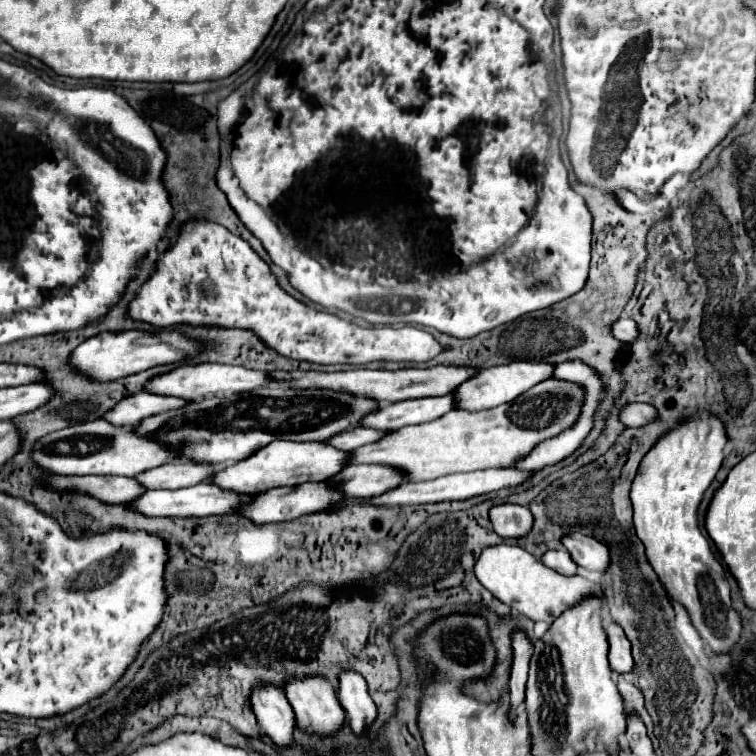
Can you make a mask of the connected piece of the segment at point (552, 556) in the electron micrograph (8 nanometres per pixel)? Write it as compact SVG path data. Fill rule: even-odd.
M563 547L553 549L553 551L547 551L541 561L543 561L547 567L555 569L557 573L561 573L561 575L575 575L575 573L577 573L575 561L571 559L571 555L569 555Z

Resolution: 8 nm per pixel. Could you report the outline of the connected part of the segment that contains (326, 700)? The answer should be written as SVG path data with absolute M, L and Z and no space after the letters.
M307 677L307 679L295 679L291 683L287 683L285 695L295 711L297 717L297 727L307 733L307 735L317 735L317 737L333 737L337 735L343 725L345 725L345 711L339 705L339 697L335 693L335 689L331 687L331 683L323 677Z

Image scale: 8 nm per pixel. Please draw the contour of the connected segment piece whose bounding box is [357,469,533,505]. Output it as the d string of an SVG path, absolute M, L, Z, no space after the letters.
M487 469L487 471L473 471L473 473L459 473L459 475L447 475L433 481L421 481L421 483L403 483L393 491L383 493L375 499L357 499L357 501L371 501L377 505L421 505L421 503L439 503L439 501L461 501L471 499L477 495L487 495L501 489L511 489L517 485L523 485L533 471L519 471L519 469Z

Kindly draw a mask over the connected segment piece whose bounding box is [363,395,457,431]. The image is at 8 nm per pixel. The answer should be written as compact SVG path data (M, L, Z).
M453 395L407 399L407 401L399 401L399 403L383 403L379 411L375 411L363 419L363 427L395 431L395 429L401 429L407 425L435 421L455 409L457 409L457 401Z

